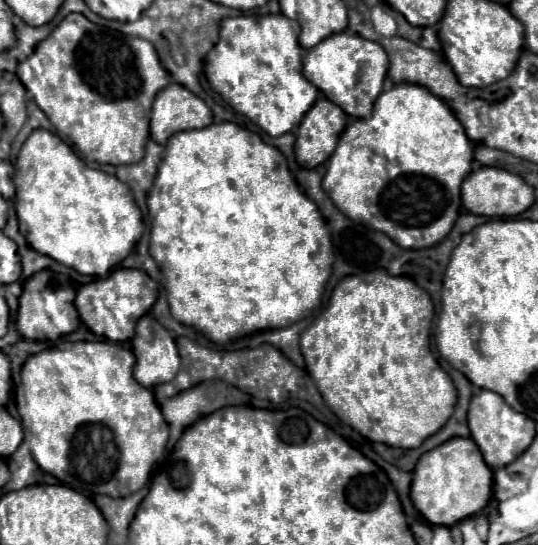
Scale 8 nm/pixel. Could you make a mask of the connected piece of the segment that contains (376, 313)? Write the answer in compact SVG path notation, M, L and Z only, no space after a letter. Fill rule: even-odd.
M377 269L375 271L367 271L367 273L359 273L359 275L349 275L343 277L339 281L339 285L333 289L333 295L329 299L327 309L321 313L321 317L301 335L301 353L305 357L305 365L307 371L311 375L311 379L315 381L319 393L323 395L327 407L349 427L353 427L355 431L359 431L363 437L367 437L369 441L377 441L377 443L385 443L389 447L403 447L403 449L415 449L419 447L429 435L437 433L445 421L451 417L455 404L457 402L457 391L450 376L439 367L438 361L433 357L431 349L429 349L429 331L431 331L431 321L433 321L433 303L431 297L425 289L421 289L413 279L409 277L393 277L389 275L385 269Z

